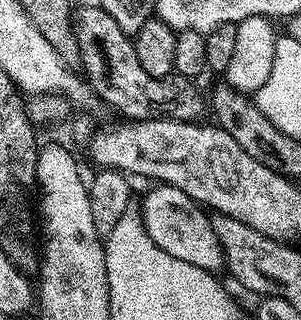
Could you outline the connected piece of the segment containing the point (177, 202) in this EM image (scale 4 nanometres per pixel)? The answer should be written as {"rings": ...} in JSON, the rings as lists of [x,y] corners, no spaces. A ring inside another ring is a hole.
{"rings":[[[163,184],[150,187],[142,202],[140,221],[156,248],[164,248],[168,256],[176,256],[176,260],[184,260],[184,264],[211,272],[221,271],[226,265],[226,257],[222,255],[213,221],[209,217],[206,219],[207,211],[180,188]]]}

